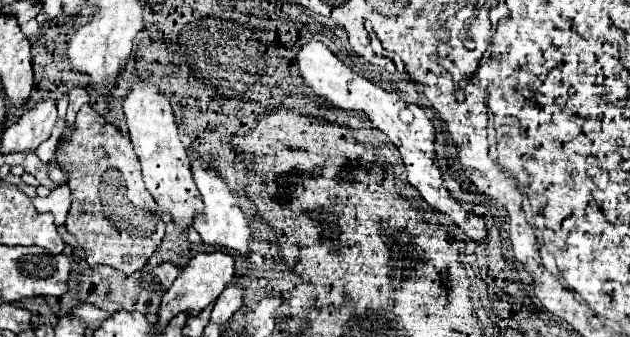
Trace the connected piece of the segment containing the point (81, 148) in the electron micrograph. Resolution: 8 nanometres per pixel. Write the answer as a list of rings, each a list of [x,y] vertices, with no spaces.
[[[83,105],[71,143],[59,149],[57,163],[69,173],[67,185],[73,199],[65,227],[85,251],[87,265],[109,265],[127,275],[143,269],[165,235],[165,221],[143,185],[129,137],[105,123],[91,105]]]

